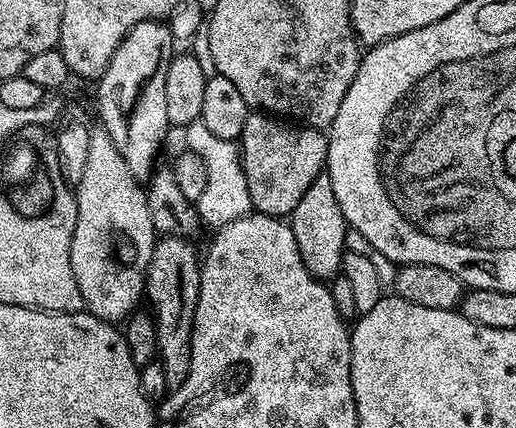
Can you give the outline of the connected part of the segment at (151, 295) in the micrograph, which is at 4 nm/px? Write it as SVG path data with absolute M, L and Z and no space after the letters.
M164 236L159 239L152 253L152 259L148 265L148 273L146 275L146 281L144 284L144 293L146 295L146 302L149 302L150 313L153 318L156 319L156 349L158 351L158 363L164 369L164 382L169 386L172 392L180 389L181 384L186 380L186 376L190 372L190 356L192 355L192 325L194 324L194 312L196 311L196 305L198 304L198 296L200 295L200 268L201 263L198 261L198 254L196 258L196 250L192 247L193 243L186 238L174 238L171 236Z

